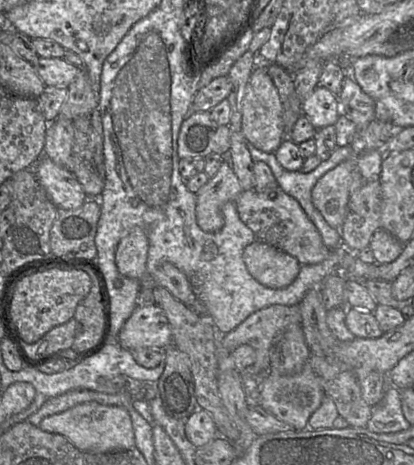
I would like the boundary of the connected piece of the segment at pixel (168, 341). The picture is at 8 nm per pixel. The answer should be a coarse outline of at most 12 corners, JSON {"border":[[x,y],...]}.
{"border":[[136,307],[116,342],[130,351],[173,345],[165,312]]}

